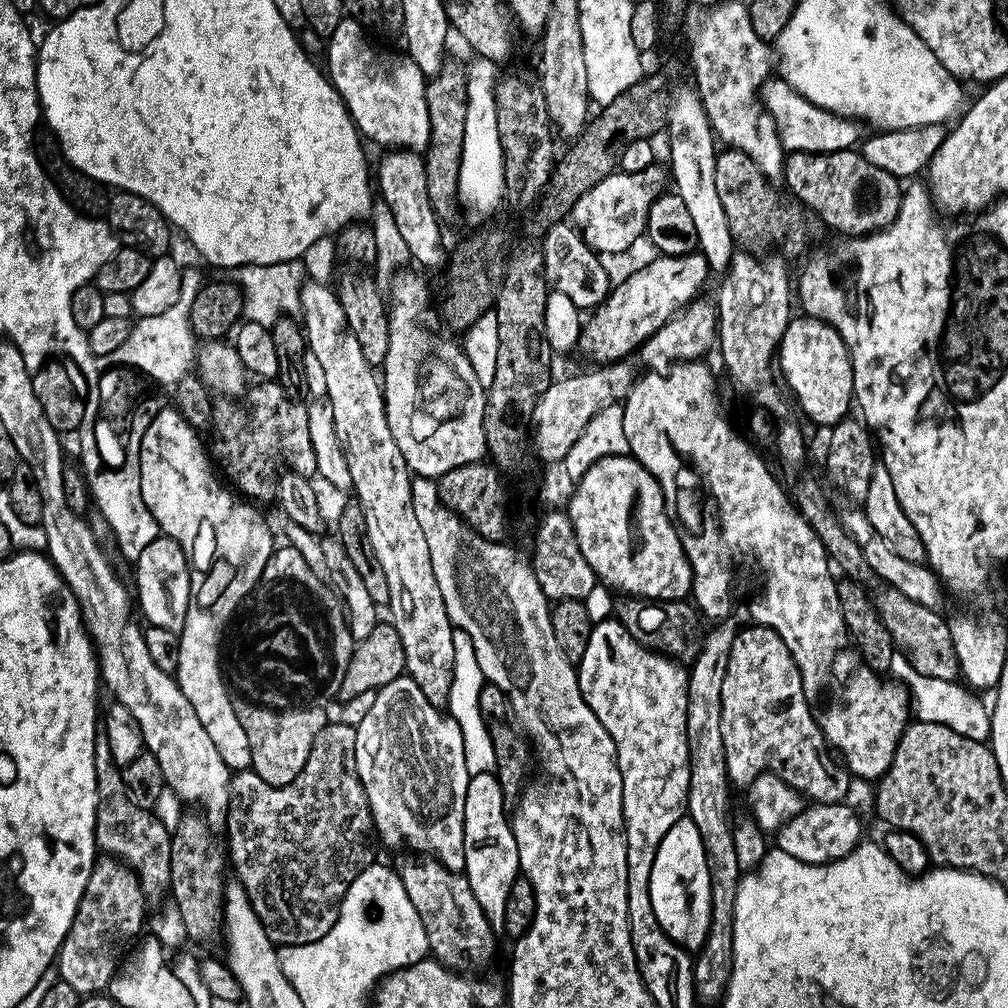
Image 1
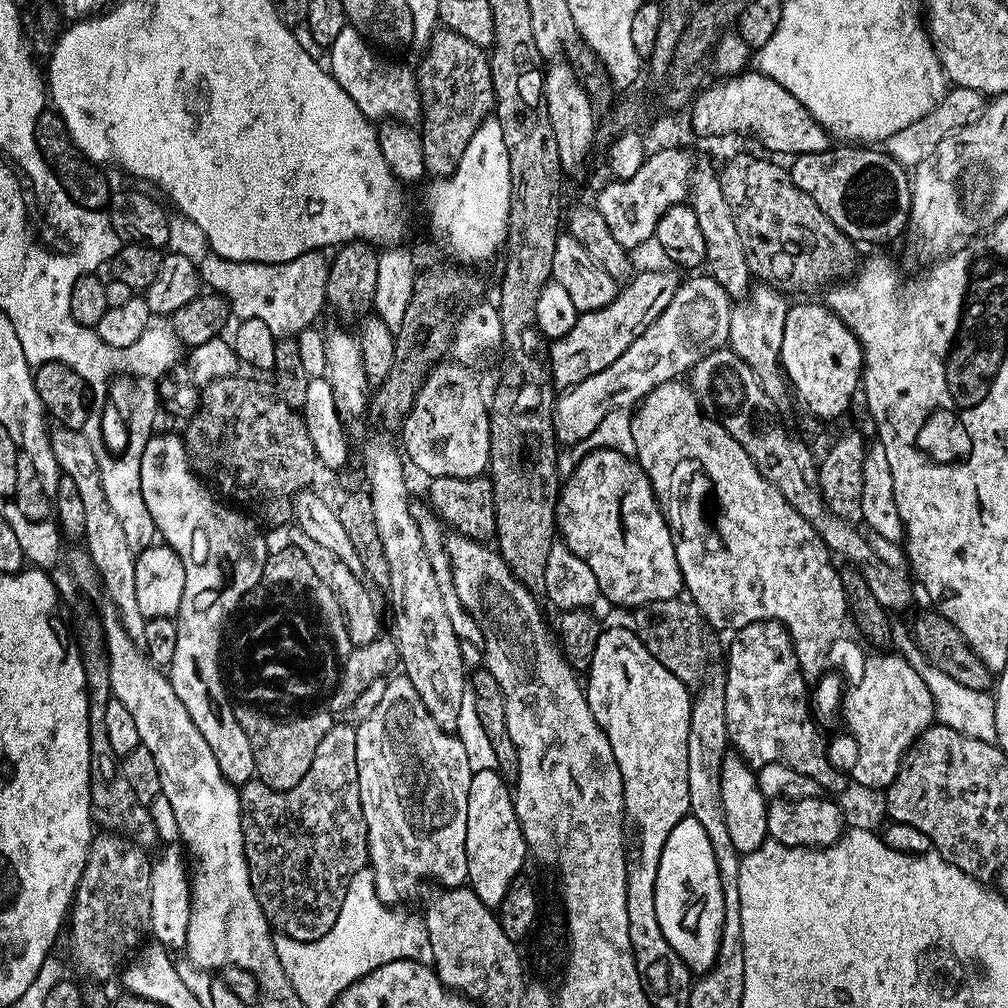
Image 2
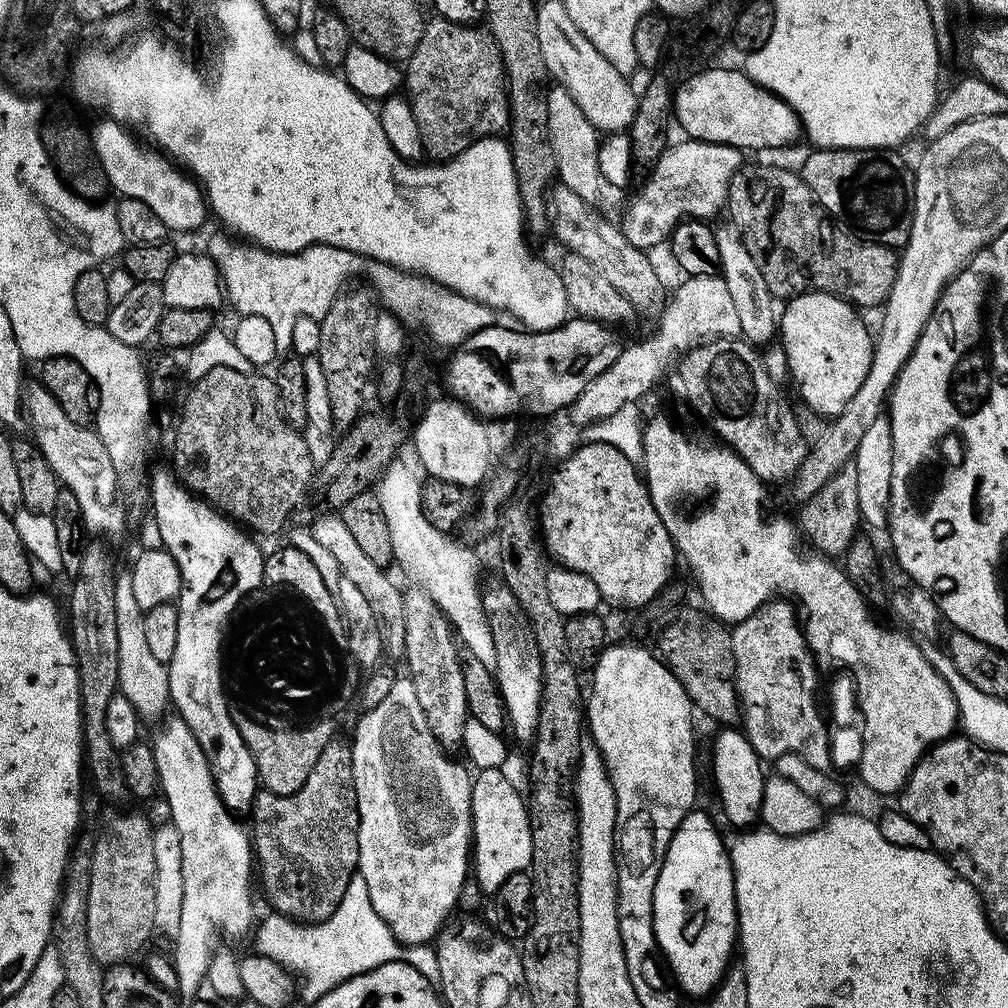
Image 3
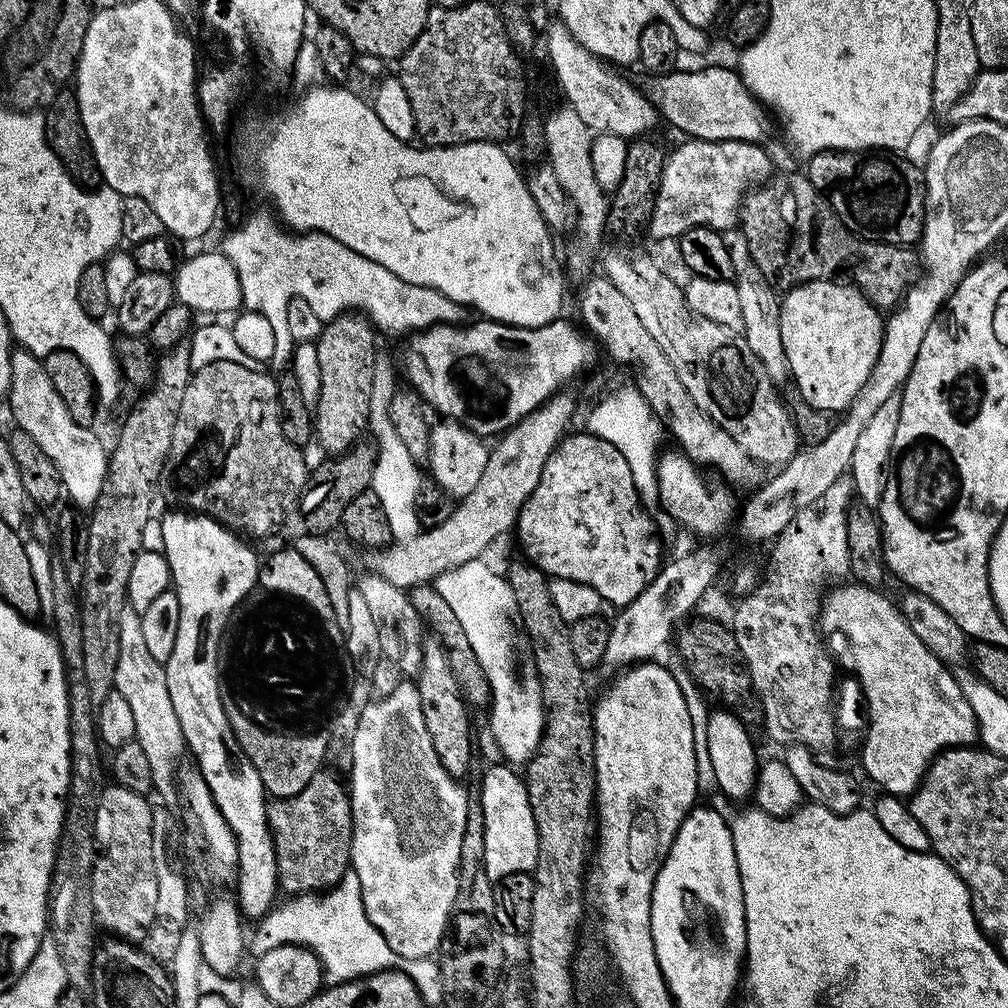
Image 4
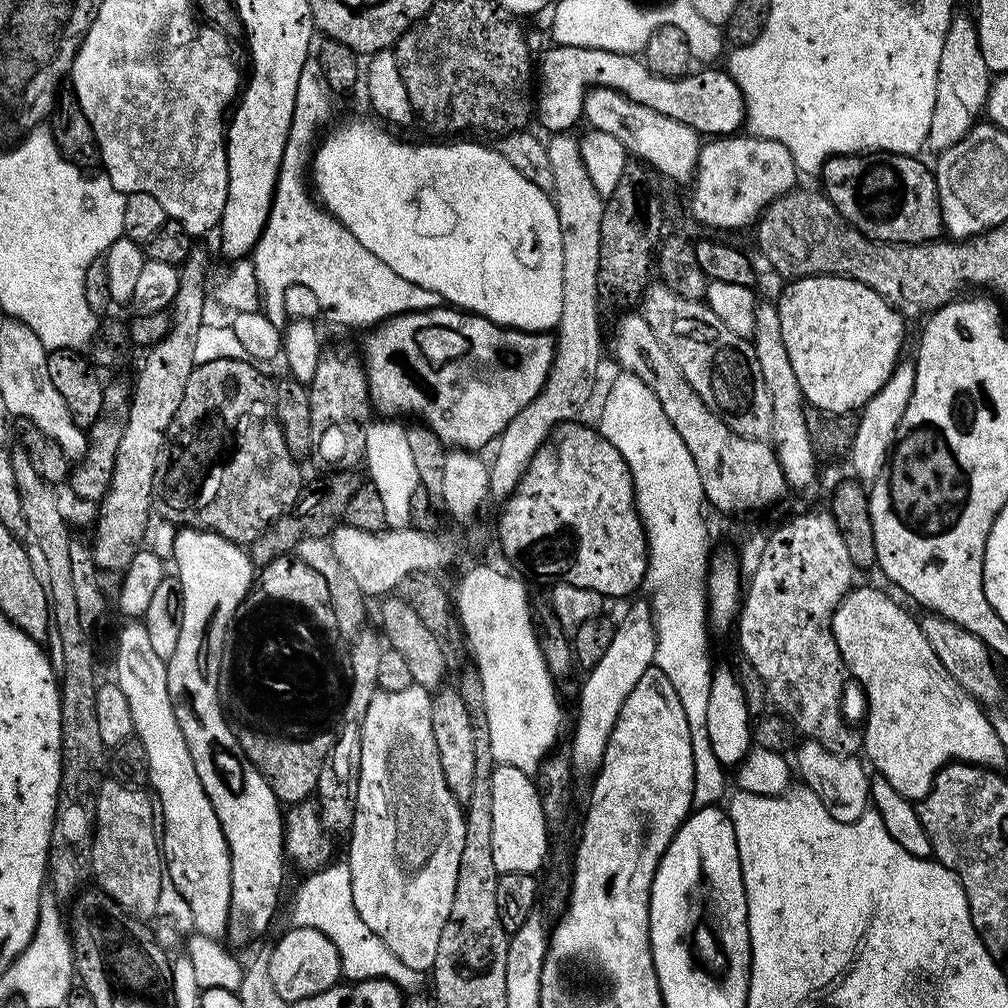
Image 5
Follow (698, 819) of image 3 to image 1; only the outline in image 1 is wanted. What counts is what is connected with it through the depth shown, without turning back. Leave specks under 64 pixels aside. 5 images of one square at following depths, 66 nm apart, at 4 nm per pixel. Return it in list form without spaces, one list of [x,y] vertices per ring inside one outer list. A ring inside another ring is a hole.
[[[681,818],[664,832],[664,840],[659,844],[658,854],[650,876],[650,898],[655,917],[664,933],[688,952],[697,952],[705,944],[710,926],[710,874],[706,865],[705,847],[702,846],[698,826],[687,818]]]

